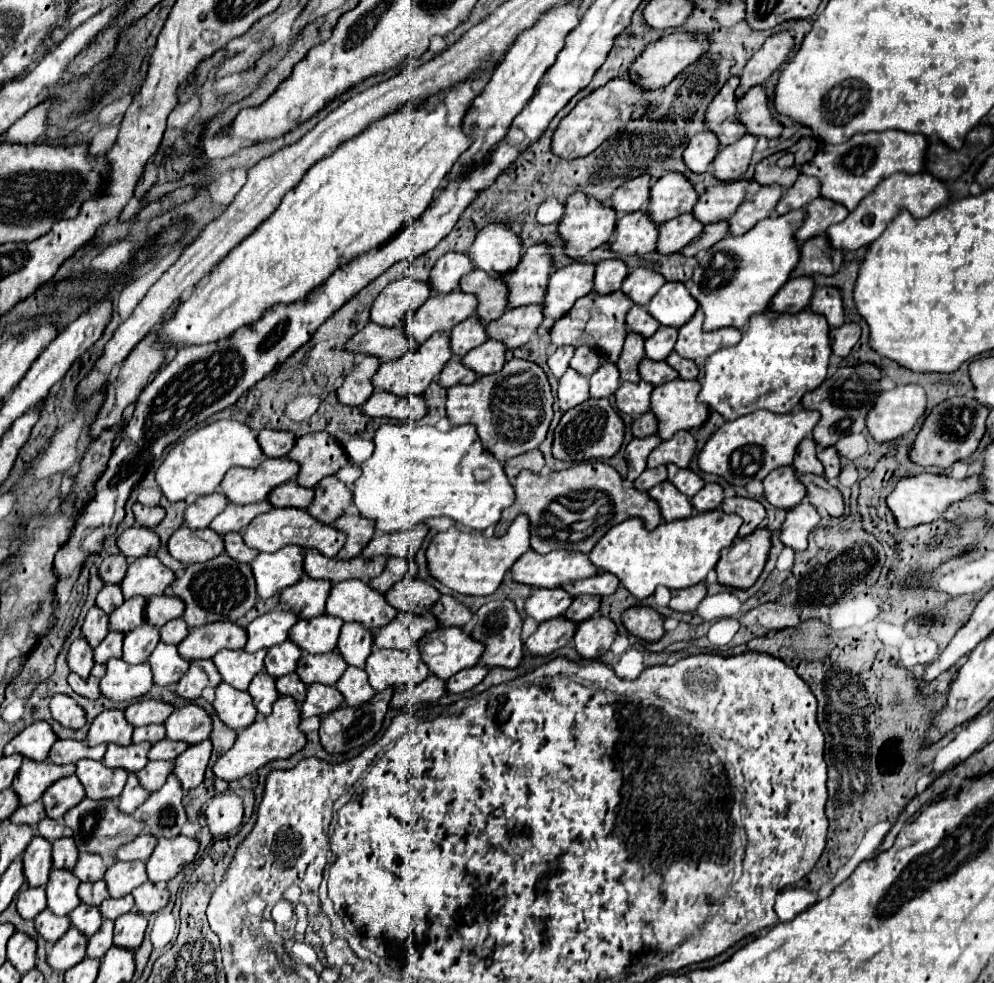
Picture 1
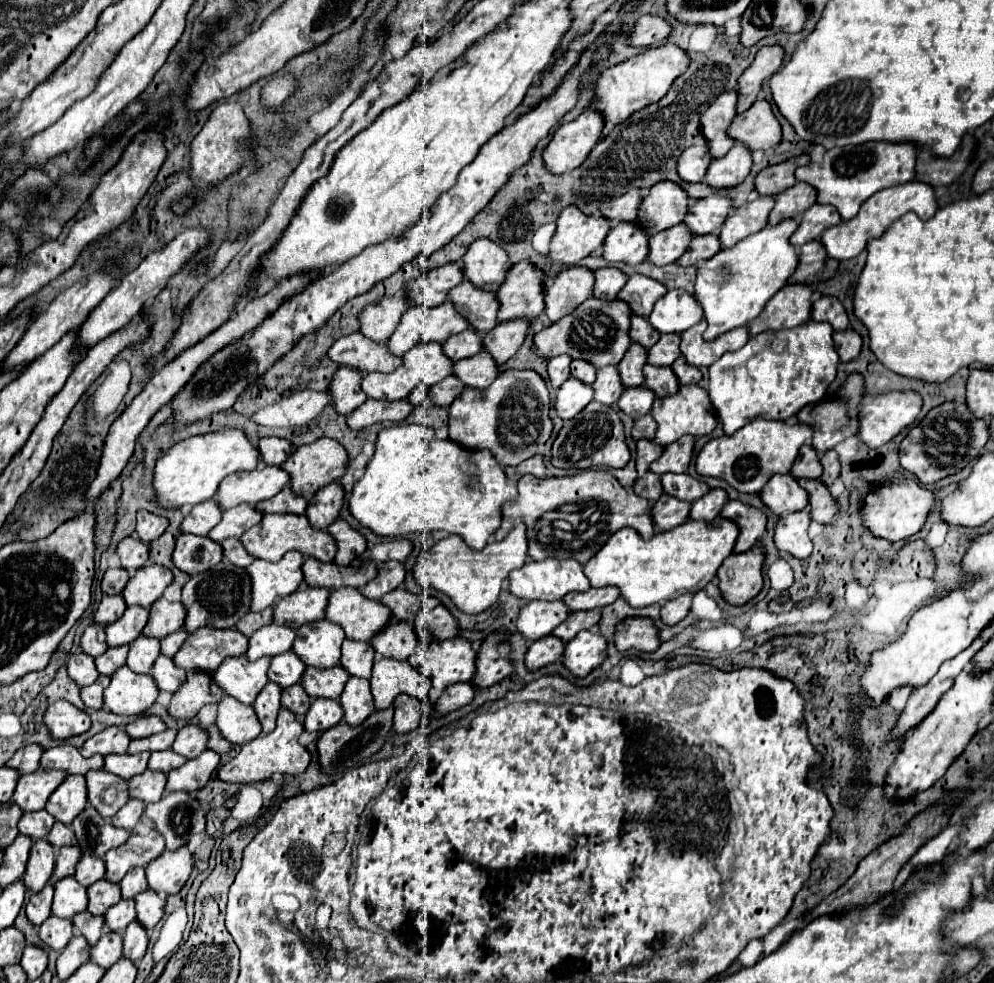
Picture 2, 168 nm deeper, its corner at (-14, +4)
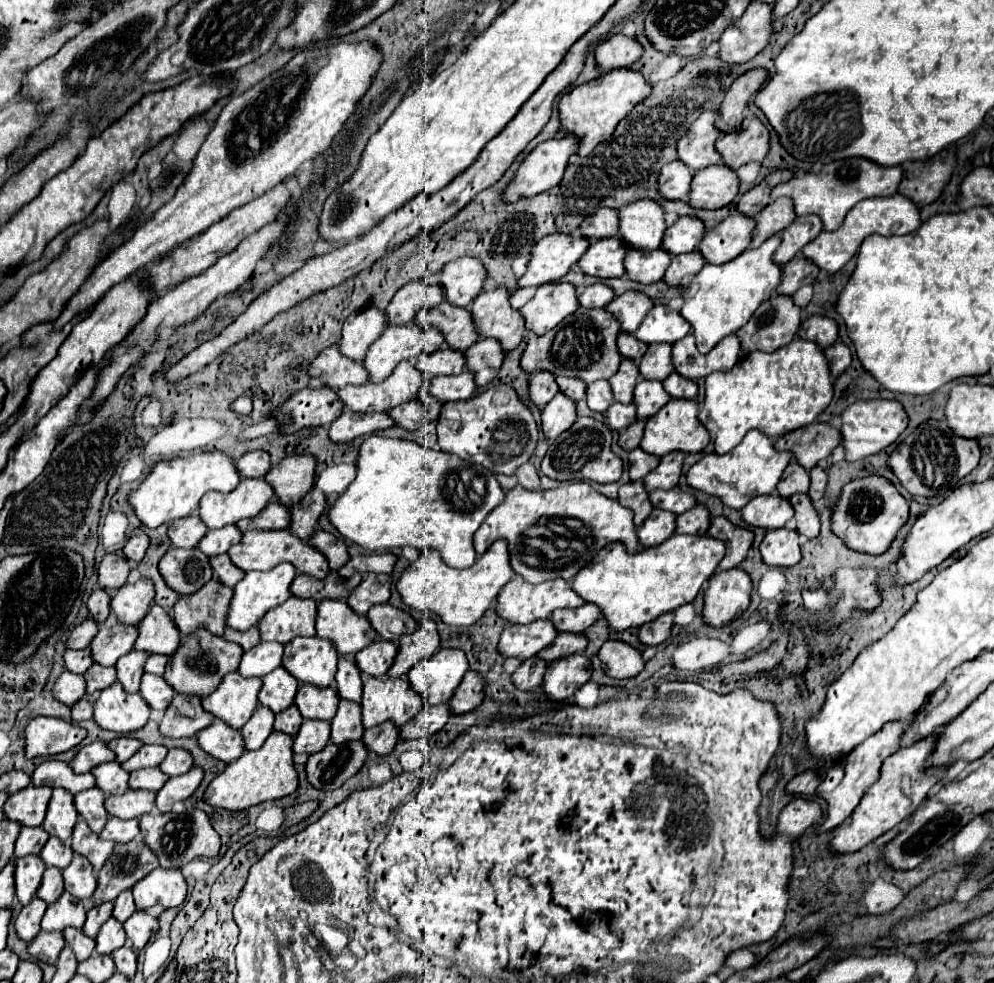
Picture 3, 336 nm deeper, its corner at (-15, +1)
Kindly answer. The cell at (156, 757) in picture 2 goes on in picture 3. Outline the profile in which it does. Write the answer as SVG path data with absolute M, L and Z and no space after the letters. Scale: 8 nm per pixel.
M151 767L151 769L139 769L139 771L133 771L131 773L131 779L129 779L129 789L145 789L145 791L153 791L157 793L165 781L169 777L161 773L159 767Z

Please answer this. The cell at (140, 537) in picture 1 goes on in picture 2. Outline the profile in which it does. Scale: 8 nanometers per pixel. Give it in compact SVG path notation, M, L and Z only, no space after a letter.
M126 536L120 544L118 544L118 556L120 556L120 564L122 568L142 568L150 562L150 546L142 544L142 540L138 540L136 536Z

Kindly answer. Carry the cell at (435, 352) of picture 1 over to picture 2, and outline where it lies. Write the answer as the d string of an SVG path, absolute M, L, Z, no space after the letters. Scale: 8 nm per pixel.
M430 342L430 344L418 344L414 346L410 352L406 352L402 356L404 364L400 368L396 368L390 374L382 374L382 372L370 372L364 376L362 380L362 390L376 400L400 400L410 396L418 386L426 386L432 388L434 384L438 384L440 380L444 380L446 376L450 376L450 368L454 368L454 360L450 360L444 352L442 352L442 344L438 342Z

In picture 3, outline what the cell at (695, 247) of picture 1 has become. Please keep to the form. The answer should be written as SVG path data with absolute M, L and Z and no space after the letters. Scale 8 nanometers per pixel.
M697 251L683 253L683 255L675 255L671 259L671 265L667 267L667 271L663 275L663 281L669 287L677 287L685 275L699 273L703 269L703 265L705 265L705 261L701 259L701 255Z

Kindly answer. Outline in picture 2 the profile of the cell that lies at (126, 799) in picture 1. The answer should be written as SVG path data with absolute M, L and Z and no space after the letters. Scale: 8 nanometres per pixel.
M128 800L114 816L112 816L112 824L118 828L134 828L142 816L142 808L146 808L146 804L142 804L142 800Z

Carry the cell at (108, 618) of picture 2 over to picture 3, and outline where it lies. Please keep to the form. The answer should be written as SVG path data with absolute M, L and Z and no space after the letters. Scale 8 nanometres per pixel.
M93 619L83 621L81 625L73 627L73 631L69 633L69 637L65 641L65 647L67 649L85 649L91 643L91 639L97 635L97 631L99 631L99 627L95 625Z

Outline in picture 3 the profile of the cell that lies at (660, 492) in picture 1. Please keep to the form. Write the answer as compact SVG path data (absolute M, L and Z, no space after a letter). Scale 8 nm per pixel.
M653 509L653 513L645 519L645 523L637 529L639 535L639 549L657 547L663 539L675 533L675 515L663 509Z

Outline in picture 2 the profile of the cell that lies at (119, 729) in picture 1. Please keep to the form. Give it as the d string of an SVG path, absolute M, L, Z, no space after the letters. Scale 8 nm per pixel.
M106 726L102 732L94 734L92 738L86 740L82 746L82 756L90 758L92 754L126 754L130 744L130 736L120 726Z

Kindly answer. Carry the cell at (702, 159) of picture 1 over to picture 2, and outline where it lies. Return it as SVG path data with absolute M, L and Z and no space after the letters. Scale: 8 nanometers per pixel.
M706 144L690 146L678 158L676 170L684 182L702 182L710 162L712 160L710 160L710 152L706 152Z

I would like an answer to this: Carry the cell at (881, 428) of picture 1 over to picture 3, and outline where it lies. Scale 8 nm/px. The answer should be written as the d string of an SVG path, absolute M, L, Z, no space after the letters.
M873 399L873 401L857 401L849 405L841 413L841 437L845 447L845 461L859 461L869 455L879 453L887 445L891 445L907 427L907 413L897 401Z

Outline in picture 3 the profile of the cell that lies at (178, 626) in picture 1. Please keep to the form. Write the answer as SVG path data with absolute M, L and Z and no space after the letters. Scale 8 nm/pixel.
M151 655L151 657L145 661L145 673L163 675L167 661L169 661L169 657L167 657L167 655Z

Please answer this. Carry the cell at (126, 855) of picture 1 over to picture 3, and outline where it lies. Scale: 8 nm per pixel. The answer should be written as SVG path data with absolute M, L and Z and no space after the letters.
M141 839L115 845L111 859L107 859L107 863L97 873L97 889L85 907L91 909L105 901L115 901L121 891L131 889L155 867L159 867L159 861Z

